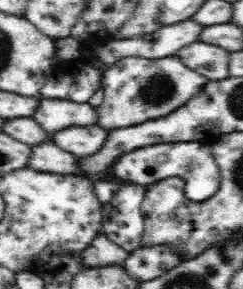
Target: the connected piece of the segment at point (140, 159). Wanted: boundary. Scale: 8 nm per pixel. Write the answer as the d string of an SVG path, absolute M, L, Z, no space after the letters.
M209 139L150 144L145 148L137 148L129 154L123 154L113 164L111 170L113 170L113 178L120 187L129 182L134 182L139 186L148 186L165 178L177 176L184 180L185 196L193 202L203 202L211 198L219 190L222 179Z

